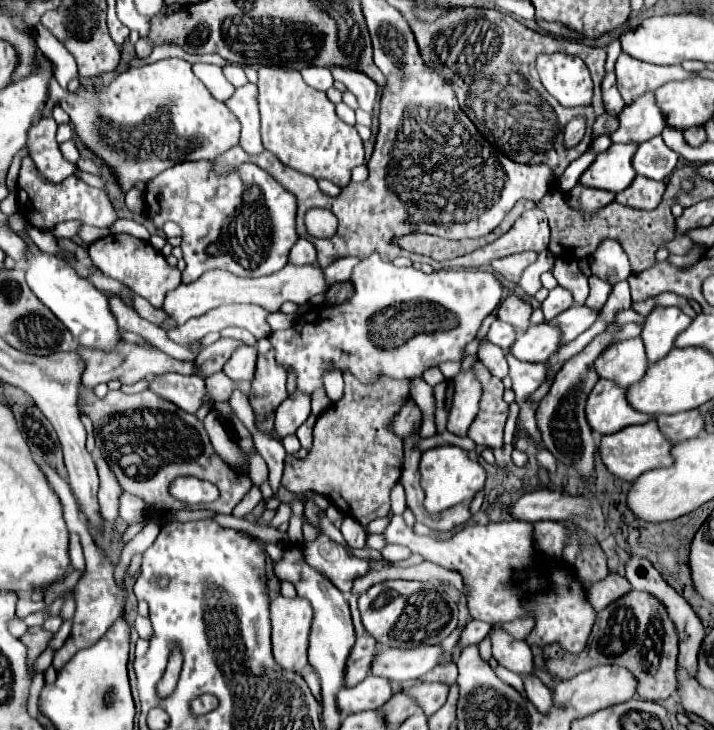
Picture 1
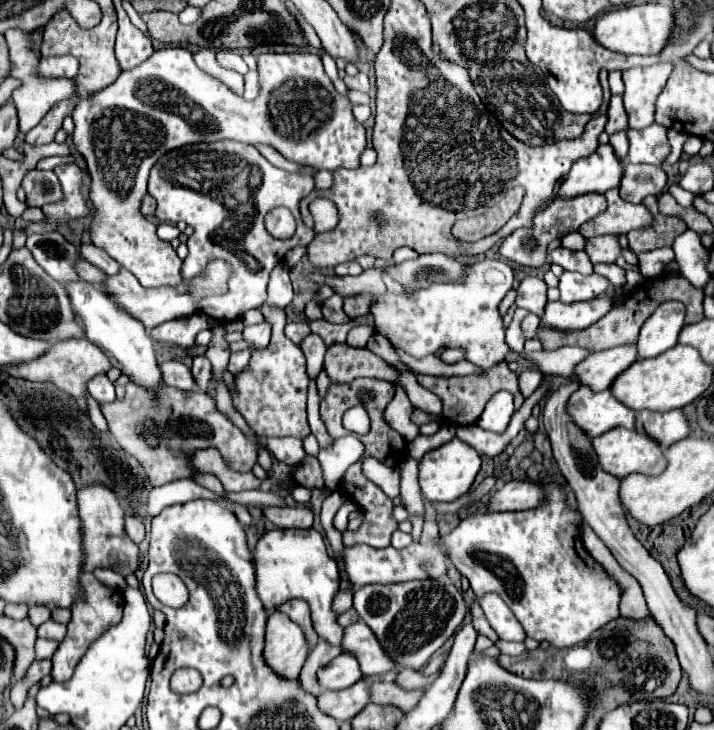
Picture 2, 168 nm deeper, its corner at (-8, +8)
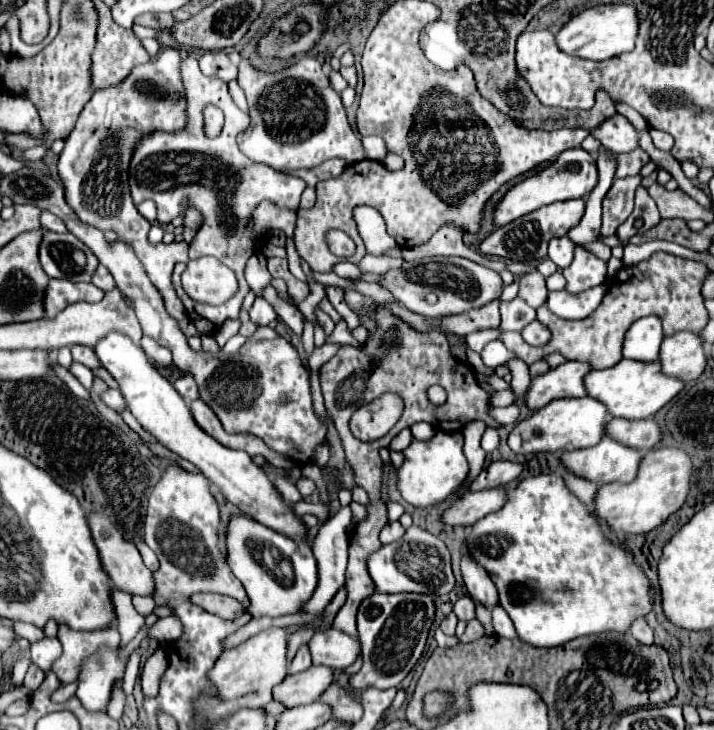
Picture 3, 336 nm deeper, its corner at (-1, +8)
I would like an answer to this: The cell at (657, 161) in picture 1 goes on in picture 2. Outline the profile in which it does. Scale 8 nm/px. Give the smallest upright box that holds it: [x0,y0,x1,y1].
[629,122,671,166]

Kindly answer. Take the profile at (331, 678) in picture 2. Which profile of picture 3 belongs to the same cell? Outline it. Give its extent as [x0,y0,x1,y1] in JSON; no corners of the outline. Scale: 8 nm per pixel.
[272,666,332,708]

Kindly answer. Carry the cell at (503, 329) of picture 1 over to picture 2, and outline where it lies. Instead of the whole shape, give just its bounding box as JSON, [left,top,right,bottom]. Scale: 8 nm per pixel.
[521,314,539,338]

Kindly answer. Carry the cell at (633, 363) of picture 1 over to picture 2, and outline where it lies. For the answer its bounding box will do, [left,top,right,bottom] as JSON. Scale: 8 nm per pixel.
[573,344,639,390]

